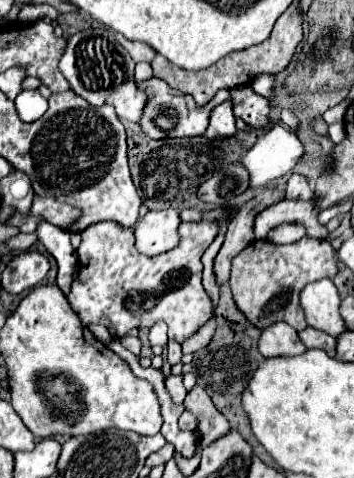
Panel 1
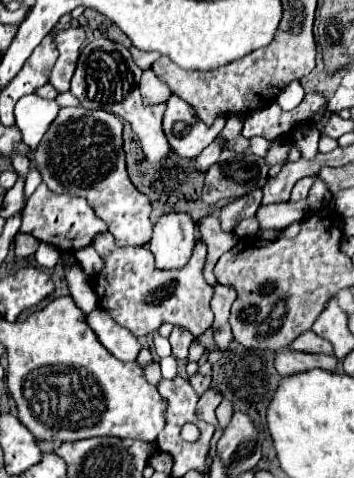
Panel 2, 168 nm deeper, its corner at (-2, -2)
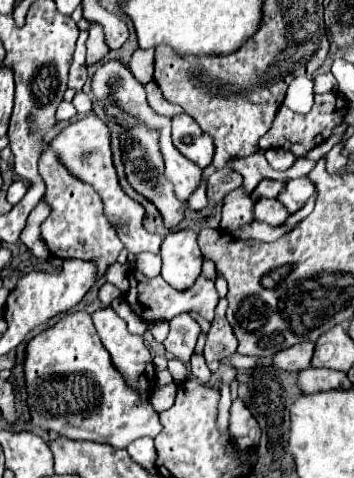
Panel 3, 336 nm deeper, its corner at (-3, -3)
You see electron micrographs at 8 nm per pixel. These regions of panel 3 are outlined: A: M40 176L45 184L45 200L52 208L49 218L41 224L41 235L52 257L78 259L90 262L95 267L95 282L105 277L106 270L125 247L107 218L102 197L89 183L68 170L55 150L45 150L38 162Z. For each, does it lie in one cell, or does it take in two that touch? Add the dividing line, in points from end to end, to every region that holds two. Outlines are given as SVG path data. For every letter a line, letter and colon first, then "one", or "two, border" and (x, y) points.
A: one

